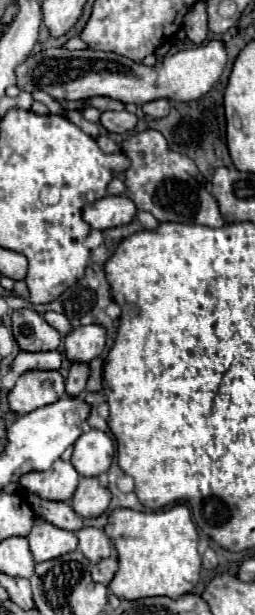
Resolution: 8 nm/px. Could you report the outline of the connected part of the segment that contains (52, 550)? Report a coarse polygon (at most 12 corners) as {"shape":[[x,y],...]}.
{"shape":[[39,521],[27,535],[37,563],[77,549],[75,531]]}

